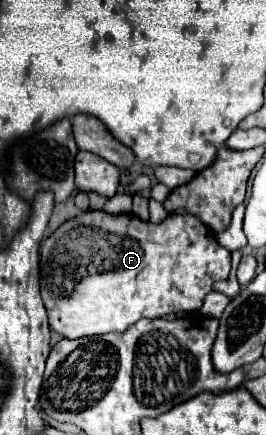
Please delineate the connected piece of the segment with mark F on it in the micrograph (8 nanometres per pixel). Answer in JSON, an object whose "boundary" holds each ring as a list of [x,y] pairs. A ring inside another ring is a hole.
{"boundary":[[[87,211],[87,213],[83,213],[83,215],[79,215],[79,217],[73,217],[73,219],[69,219],[69,221],[65,221],[49,239],[45,239],[45,243],[43,243],[43,247],[41,247],[41,297],[43,297],[43,303],[45,303],[45,309],[47,309],[47,315],[49,315],[49,325],[51,325],[51,329],[55,329],[57,333],[61,333],[63,337],[67,337],[67,339],[77,339],[77,337],[85,337],[85,335],[101,335],[101,333],[111,333],[111,331],[119,331],[119,333],[123,333],[123,331],[127,331],[127,327],[131,327],[131,325],[135,325],[139,319],[143,319],[143,317],[147,317],[147,319],[157,319],[157,317],[163,317],[163,315],[169,315],[169,313],[179,313],[179,311],[199,311],[201,309],[201,305],[203,305],[203,299],[213,291],[213,285],[217,283],[217,281],[223,281],[223,279],[227,279],[227,275],[229,275],[229,269],[231,269],[231,251],[227,251],[223,245],[219,245],[219,241],[217,241],[217,237],[215,237],[215,233],[211,233],[211,229],[209,227],[205,227],[197,217],[195,217],[195,221],[191,221],[191,223],[195,223],[195,227],[187,227],[187,221],[185,221],[185,215],[171,215],[171,217],[167,217],[165,221],[161,221],[161,223],[157,223],[155,227],[153,227],[153,223],[147,223],[147,225],[143,225],[143,227],[137,227],[135,223],[141,223],[141,219],[137,219],[135,215],[113,215],[113,213],[105,213],[105,211]]]}

